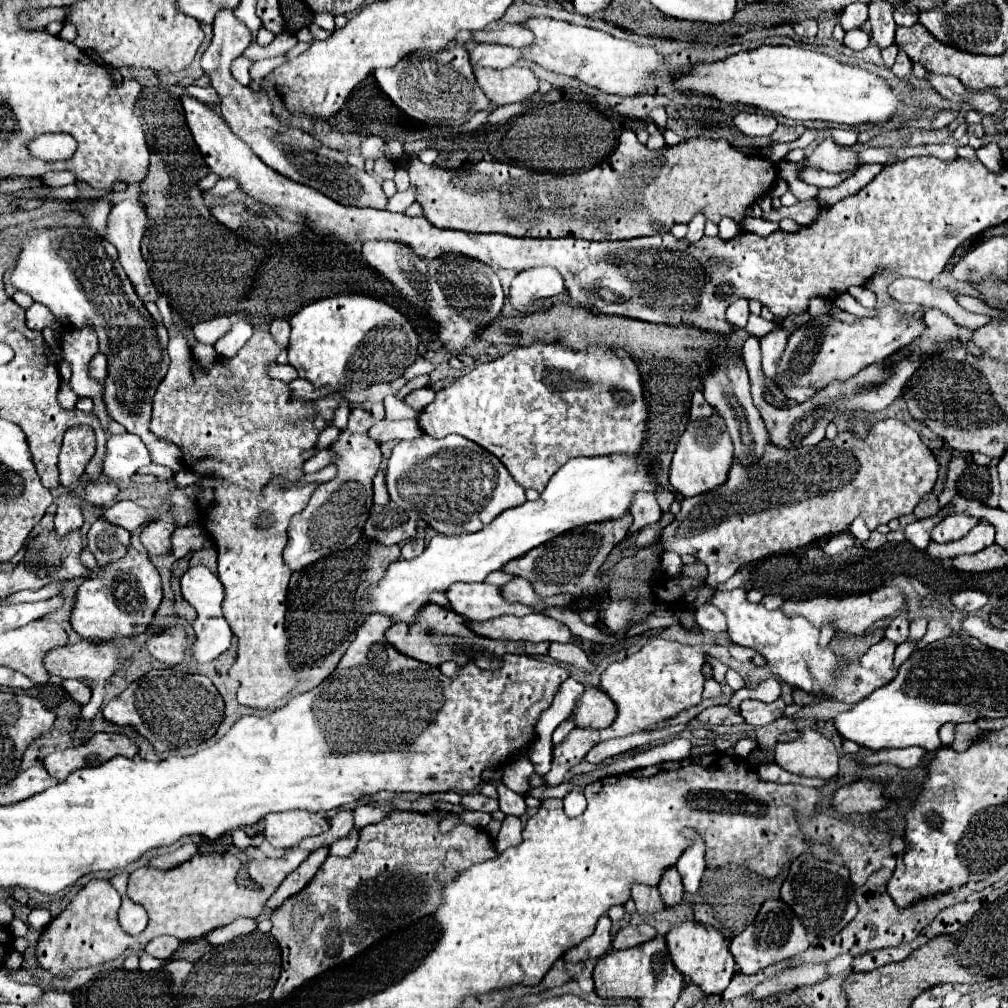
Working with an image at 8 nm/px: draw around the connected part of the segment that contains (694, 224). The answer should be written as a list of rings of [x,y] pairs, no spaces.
[[[697,214],[695,220],[689,222],[689,232],[687,232],[685,238],[687,238],[689,242],[701,238],[701,236],[703,236],[703,224],[705,224],[705,216],[703,216],[703,214]]]

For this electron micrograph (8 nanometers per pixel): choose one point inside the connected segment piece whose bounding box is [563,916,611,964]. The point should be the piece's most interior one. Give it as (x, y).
(598, 944)

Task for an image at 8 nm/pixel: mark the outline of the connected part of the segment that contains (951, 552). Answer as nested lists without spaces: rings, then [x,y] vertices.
[[[979,524],[963,540],[955,540],[955,542],[949,542],[949,544],[929,542],[929,546],[925,548],[925,552],[929,556],[933,556],[933,558],[945,560],[945,558],[961,556],[961,554],[981,552],[987,546],[991,546],[993,542],[995,542],[995,528],[991,524]]]

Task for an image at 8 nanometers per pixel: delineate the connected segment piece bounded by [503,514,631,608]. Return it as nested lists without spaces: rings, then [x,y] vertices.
[[[627,514],[623,520],[617,522],[603,522],[575,528],[575,532],[565,532],[565,536],[557,536],[555,540],[551,540],[551,544],[541,544],[539,548],[533,548],[531,552],[527,552],[527,556],[511,560],[511,564],[505,564],[503,572],[527,578],[539,596],[571,594],[575,606],[587,608],[589,604],[593,604],[595,590],[607,588],[609,576],[599,578],[597,570],[601,568],[609,552],[627,536],[629,526],[631,526],[631,514]]]

